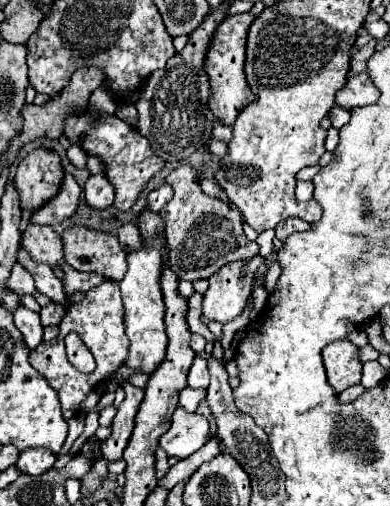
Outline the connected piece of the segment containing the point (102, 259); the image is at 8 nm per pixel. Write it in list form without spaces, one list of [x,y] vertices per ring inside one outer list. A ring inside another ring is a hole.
[[[75,224],[75,226],[69,226],[61,234],[61,238],[63,238],[65,262],[71,268],[75,268],[79,272],[93,272],[93,274],[99,274],[99,276],[113,280],[113,282],[123,280],[123,276],[127,272],[127,262],[125,262],[123,248],[119,246],[119,240],[115,234],[103,232],[103,230],[93,230],[93,228],[87,228],[83,224]]]

